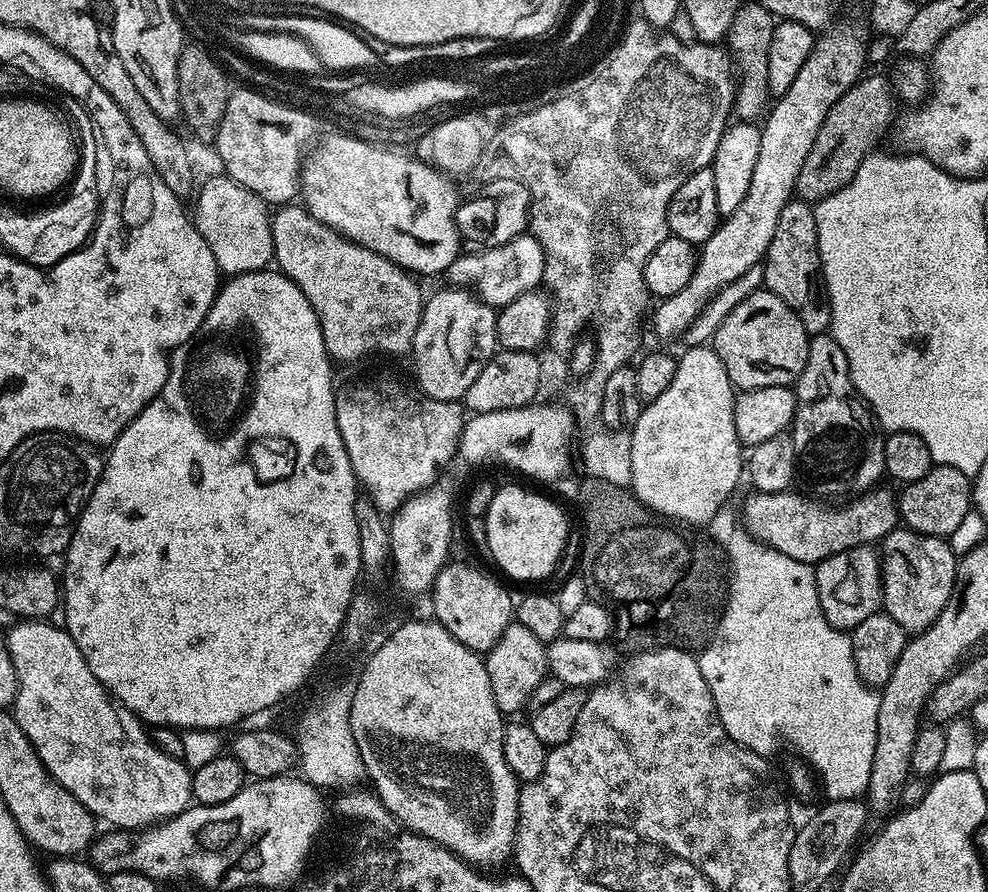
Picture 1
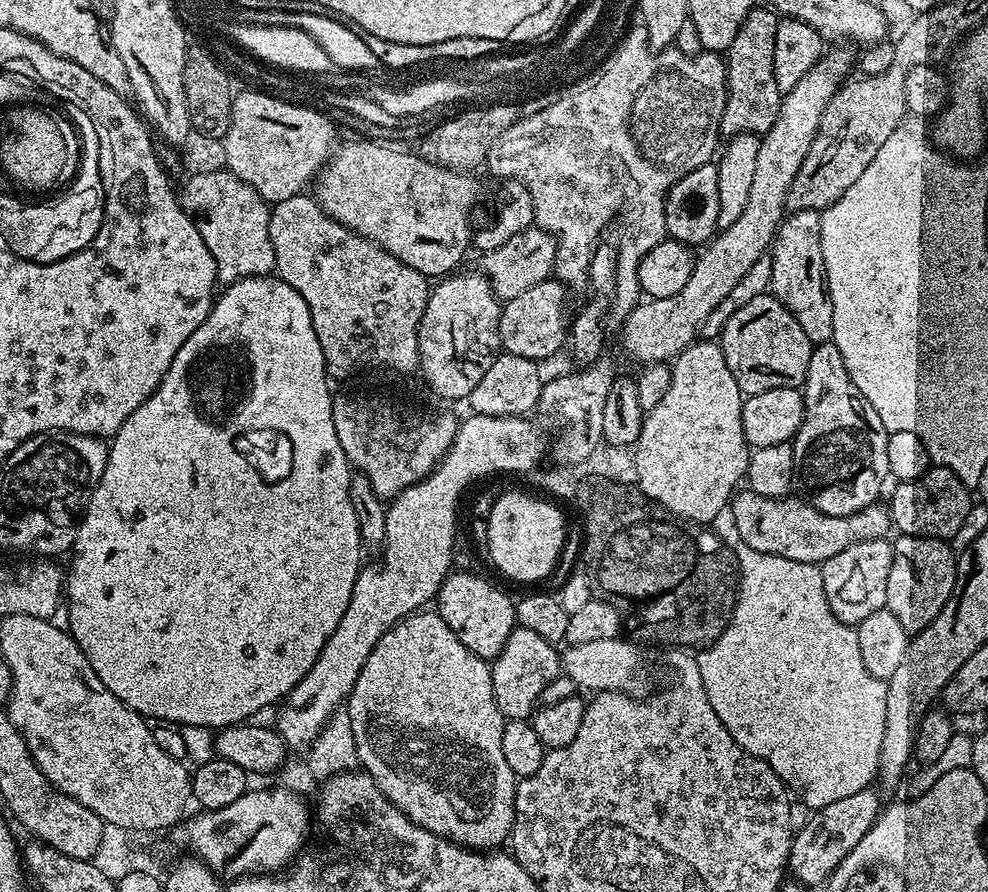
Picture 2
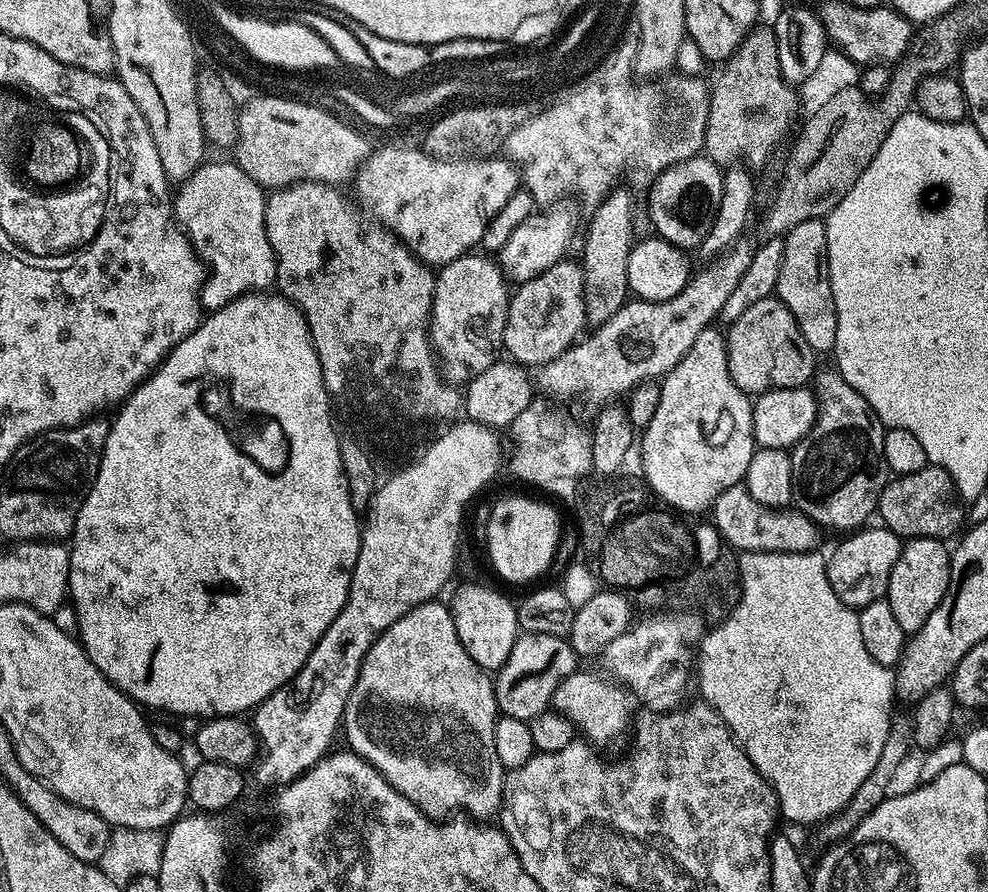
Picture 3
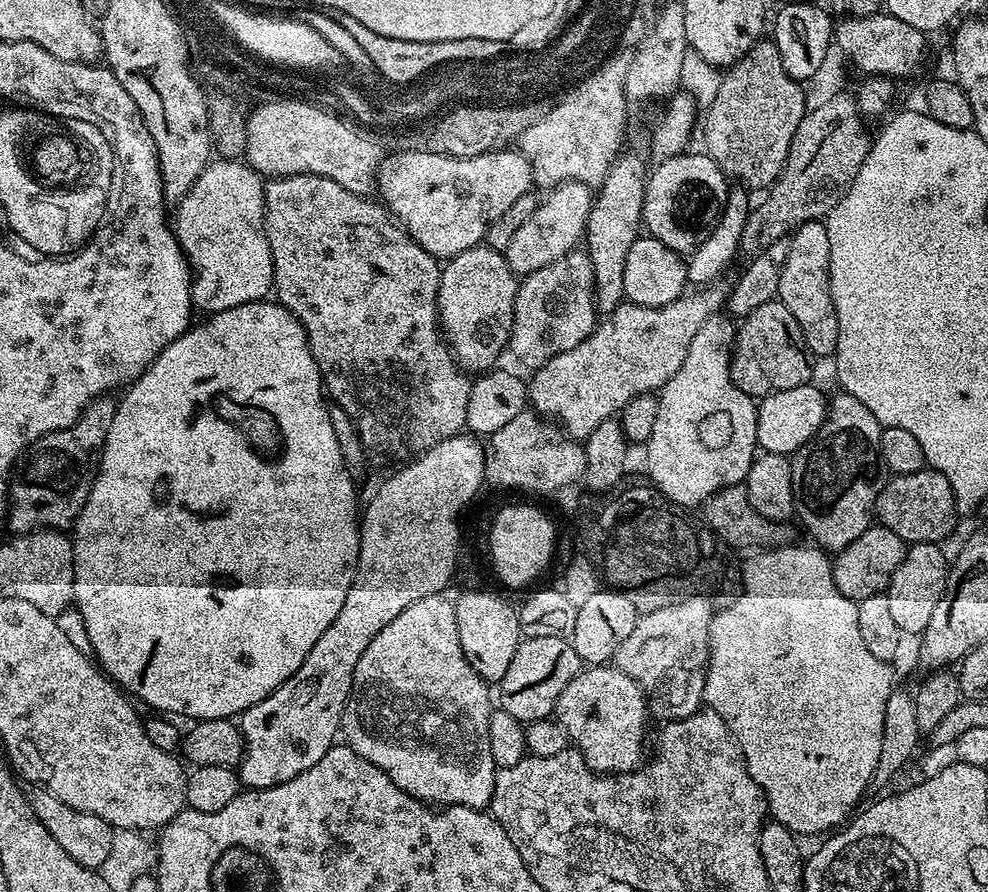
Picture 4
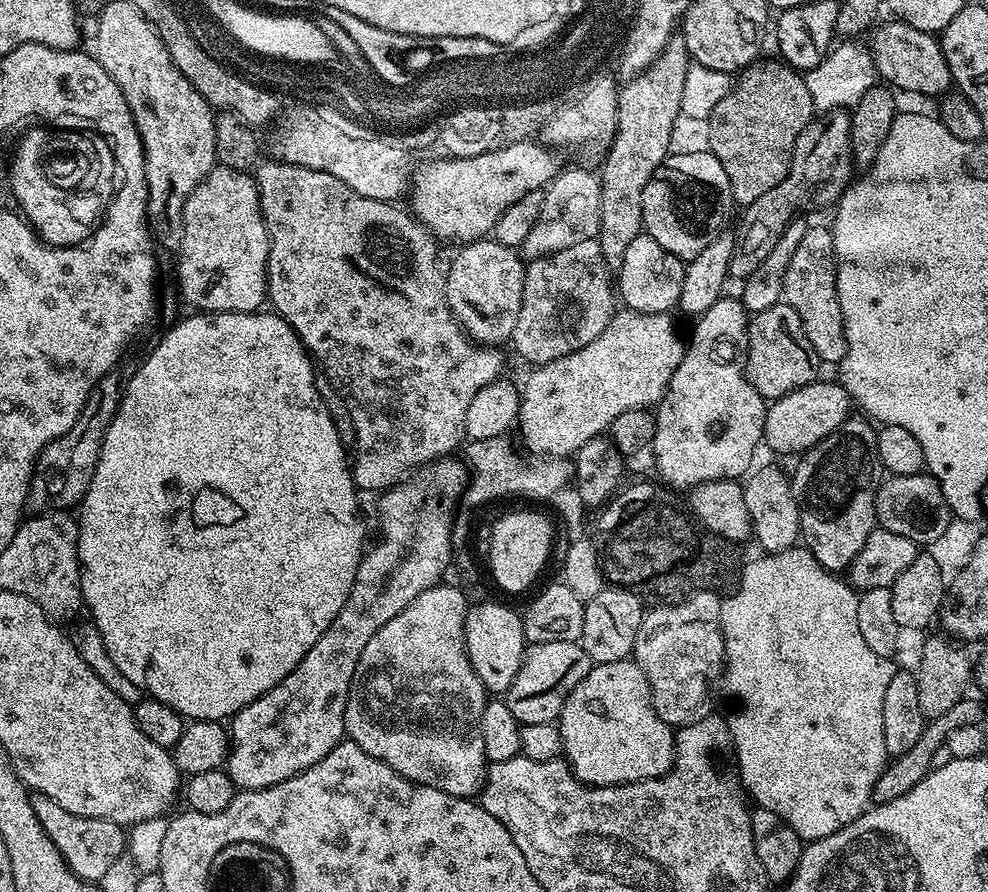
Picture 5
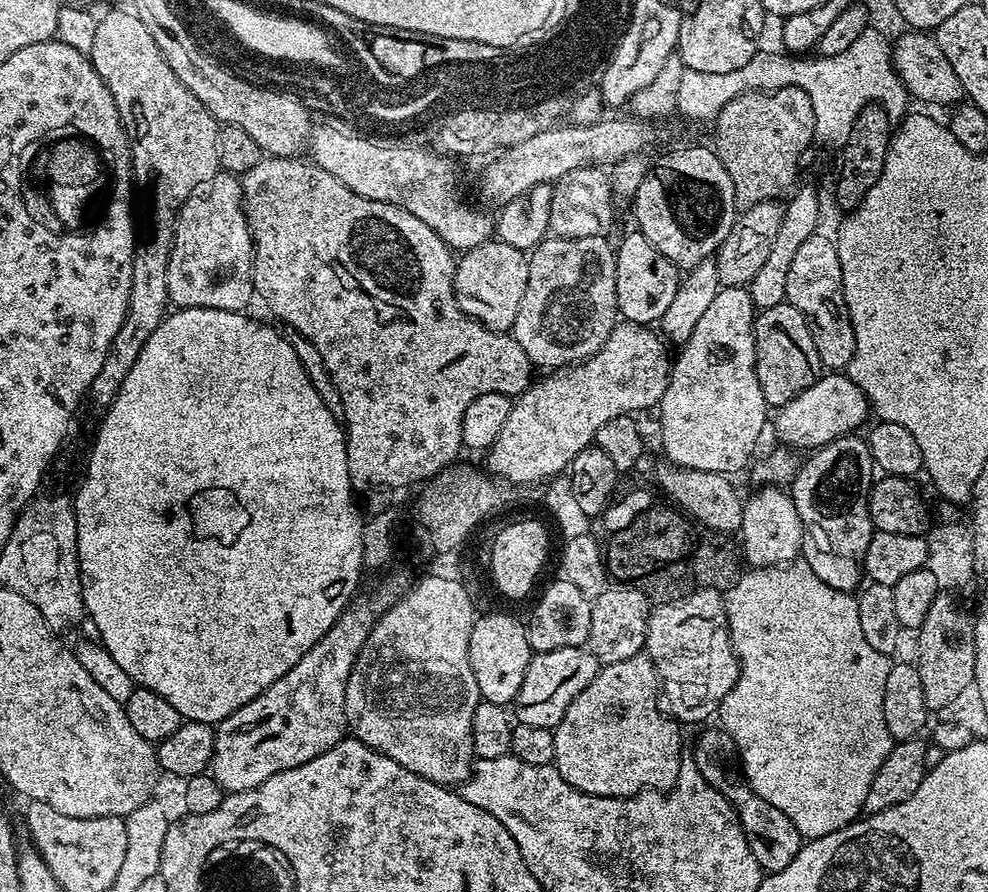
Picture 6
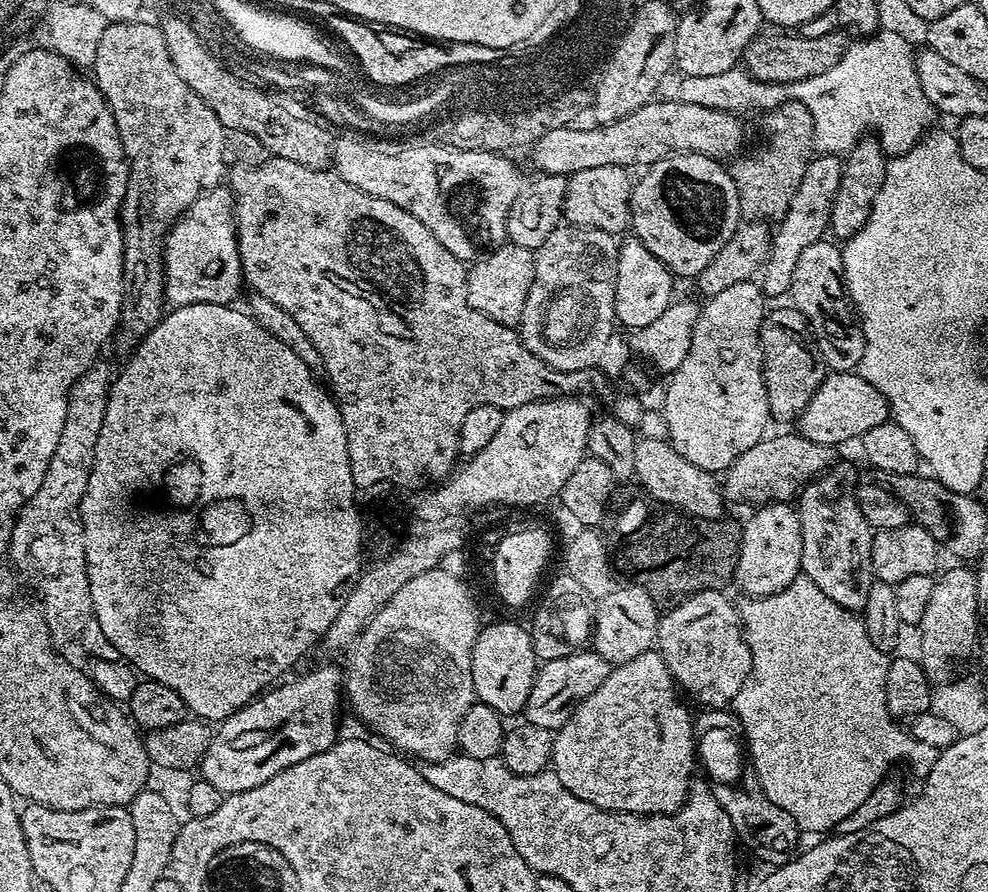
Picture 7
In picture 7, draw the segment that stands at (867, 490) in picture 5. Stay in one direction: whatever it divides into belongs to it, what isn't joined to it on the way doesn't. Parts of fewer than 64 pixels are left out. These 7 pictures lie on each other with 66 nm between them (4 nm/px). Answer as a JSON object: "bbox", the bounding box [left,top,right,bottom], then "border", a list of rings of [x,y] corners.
{"bbox":[798,463,874,614],"border":[[[833,463],[831,468],[828,468],[821,476],[815,476],[810,483],[804,485],[798,493],[798,511],[800,513],[800,529],[802,530],[802,562],[800,567],[803,575],[810,578],[810,582],[814,582],[814,586],[818,586],[818,590],[822,590],[822,594],[826,594],[826,598],[833,599],[838,602],[838,606],[842,606],[846,610],[857,614],[863,613],[866,606],[866,594],[870,594],[870,586],[874,583],[872,574],[872,538],[874,530],[866,522],[866,518],[862,514],[862,510],[858,506],[858,498],[856,497],[856,489],[858,487],[858,479],[856,480],[856,468],[852,464]]]}

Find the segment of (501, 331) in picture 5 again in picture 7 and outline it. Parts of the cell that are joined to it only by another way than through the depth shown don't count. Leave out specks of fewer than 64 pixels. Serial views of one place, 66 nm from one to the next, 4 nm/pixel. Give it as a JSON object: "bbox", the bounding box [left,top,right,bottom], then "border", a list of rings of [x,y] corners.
{"bbox":[466,242,535,325],"border":[[[505,242],[498,248],[485,251],[468,268],[466,298],[470,306],[486,314],[486,318],[494,318],[494,322],[499,324],[519,325],[522,310],[526,306],[526,294],[530,294],[530,282],[534,282],[535,261],[533,249],[517,244]]]}

